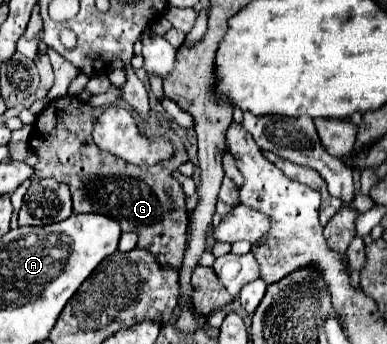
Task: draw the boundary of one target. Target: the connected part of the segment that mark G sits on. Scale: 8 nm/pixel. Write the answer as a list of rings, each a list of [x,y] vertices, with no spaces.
[[[64,96],[48,104],[48,108],[36,118],[30,136],[30,146],[40,156],[40,162],[34,166],[38,178],[66,182],[72,192],[74,212],[96,212],[118,218],[124,232],[134,230],[138,234],[140,248],[152,252],[162,266],[178,270],[182,266],[188,226],[184,194],[180,184],[172,178],[172,172],[184,162],[186,154],[180,138],[158,112],[152,112],[150,120],[138,120],[138,126],[146,136],[166,136],[176,150],[170,160],[162,160],[154,166],[134,166],[94,144],[92,130],[98,114],[100,108],[90,108],[74,96]]]

